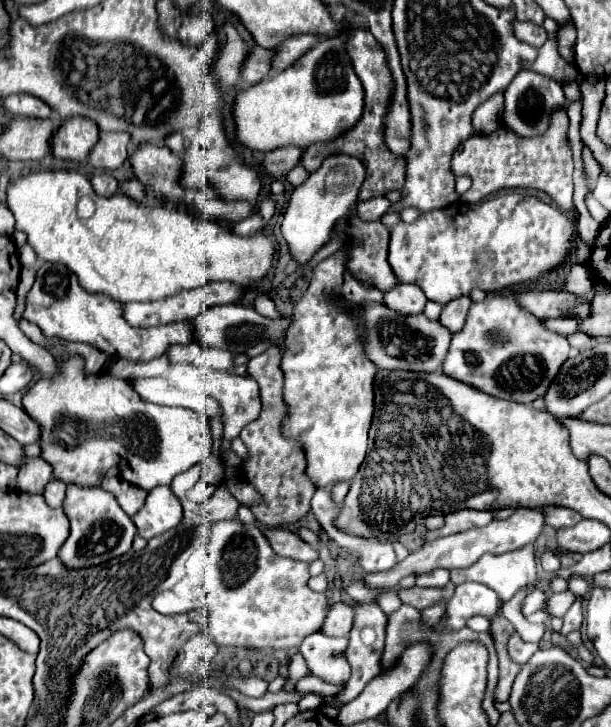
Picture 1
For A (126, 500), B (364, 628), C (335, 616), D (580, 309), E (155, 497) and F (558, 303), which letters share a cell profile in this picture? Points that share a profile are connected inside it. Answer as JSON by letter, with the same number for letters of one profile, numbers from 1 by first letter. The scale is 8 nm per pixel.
{"A":1,"B":2,"C":3,"D":4,"E":5,"F":4}

